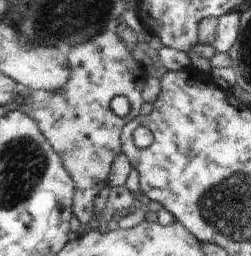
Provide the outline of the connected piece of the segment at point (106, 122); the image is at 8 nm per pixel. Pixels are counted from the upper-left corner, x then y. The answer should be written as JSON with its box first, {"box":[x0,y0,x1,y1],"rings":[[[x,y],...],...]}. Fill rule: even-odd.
{"box":[24,28,149,225],"rings":[[[108,28],[99,33],[93,40],[70,49],[68,56],[71,64],[71,79],[60,91],[33,90],[30,99],[24,104],[31,108],[29,116],[36,121],[37,128],[47,137],[47,141],[55,149],[57,156],[63,160],[63,165],[68,175],[76,181],[77,194],[73,201],[75,208],[75,221],[81,225],[94,219],[94,202],[97,195],[107,189],[113,188],[113,167],[117,167],[117,159],[121,159],[124,153],[124,144],[121,143],[123,128],[133,119],[141,116],[141,107],[145,107],[145,83],[149,83],[149,71],[137,62],[137,55],[129,51],[116,35],[113,28]],[[115,96],[123,96],[129,100],[131,111],[125,117],[117,117],[111,110],[110,103]]]}

